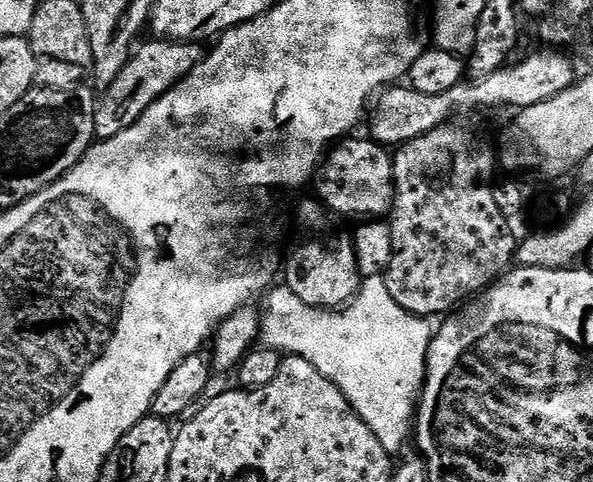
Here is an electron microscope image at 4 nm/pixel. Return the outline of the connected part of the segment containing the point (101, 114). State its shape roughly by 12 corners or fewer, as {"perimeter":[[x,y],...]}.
{"perimeter":[[141,42],[105,88],[99,140],[113,139],[195,69],[199,46]]}

